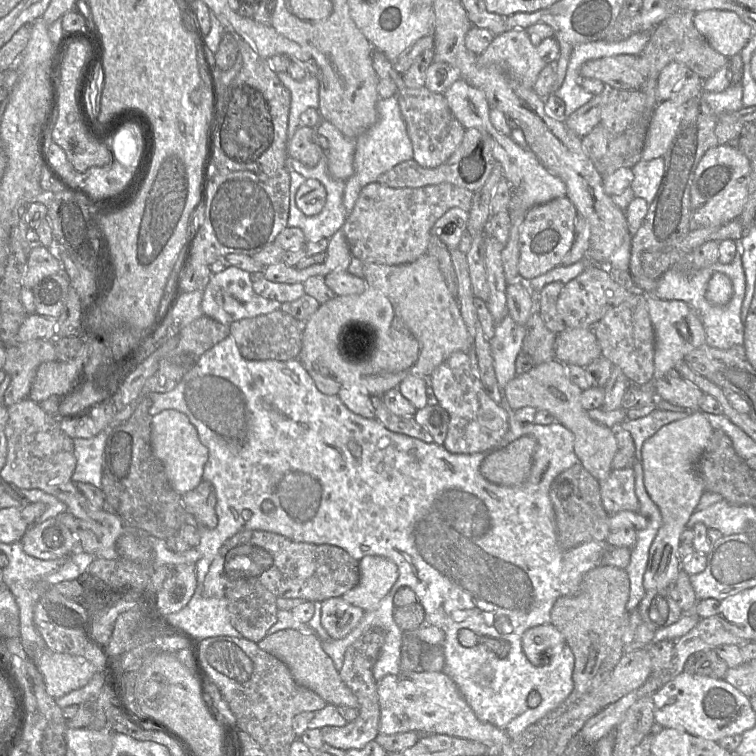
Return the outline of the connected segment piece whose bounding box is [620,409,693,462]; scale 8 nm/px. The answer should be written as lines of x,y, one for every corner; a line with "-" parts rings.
656,409
644,417
634,420
626,419
622,427
627,430
635,444
635,461
642,460
642,446
646,439
653,436
662,426
689,416
693,411
675,412
671,410

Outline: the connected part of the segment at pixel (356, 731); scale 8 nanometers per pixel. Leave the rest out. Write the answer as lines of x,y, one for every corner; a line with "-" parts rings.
371,628
346,649
344,663
341,670
339,670
339,676
358,700
358,716
354,721
348,722
342,727
322,727
320,730
325,744
345,751
362,749
379,734
380,707
377,694
377,681
373,676
373,667
384,640
385,635
381,629

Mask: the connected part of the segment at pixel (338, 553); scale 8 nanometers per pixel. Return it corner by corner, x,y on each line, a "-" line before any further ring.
245,530
229,538
220,548
204,579
203,596
223,598
235,587
262,585
277,598
322,602
341,597
358,582
359,561
343,548
295,542
272,532

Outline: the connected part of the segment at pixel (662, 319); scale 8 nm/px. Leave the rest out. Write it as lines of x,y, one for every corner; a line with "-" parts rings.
647,295
646,301
655,333
654,379
657,379
674,370
688,353
704,344
706,336
700,317
684,301
661,300
652,295

